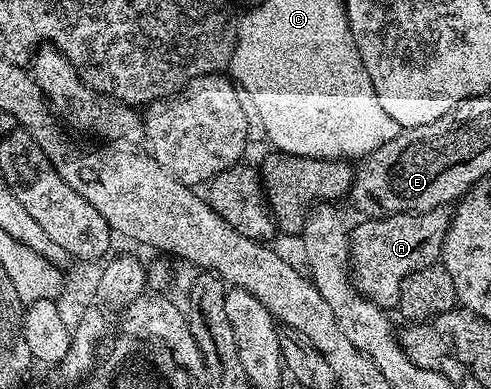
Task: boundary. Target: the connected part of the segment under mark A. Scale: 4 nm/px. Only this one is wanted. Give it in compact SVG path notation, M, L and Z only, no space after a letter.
M437 208L429 209L426 213L393 213L389 217L360 220L351 238L351 260L353 280L364 297L388 311L398 306L401 283L404 279L413 271L421 271L426 265L434 265L440 260L449 224L448 214L443 212L442 208Z

